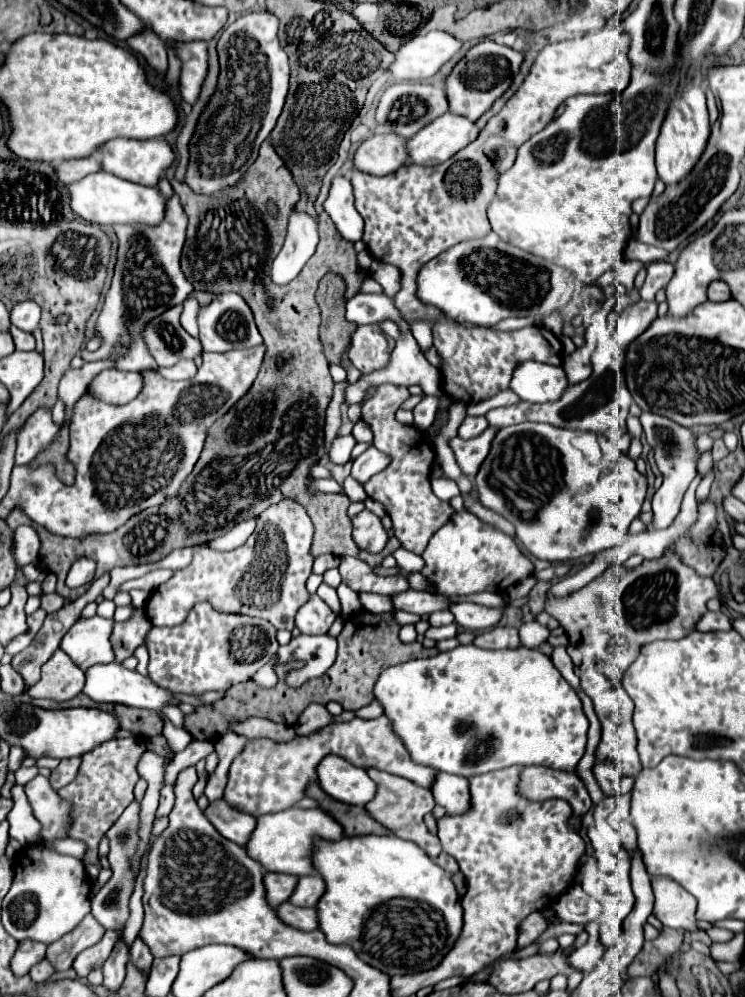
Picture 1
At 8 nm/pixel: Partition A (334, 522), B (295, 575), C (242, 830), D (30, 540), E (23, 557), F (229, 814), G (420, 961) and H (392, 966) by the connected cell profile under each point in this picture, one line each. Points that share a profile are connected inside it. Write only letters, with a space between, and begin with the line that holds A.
A
B
C F
D E
G H

